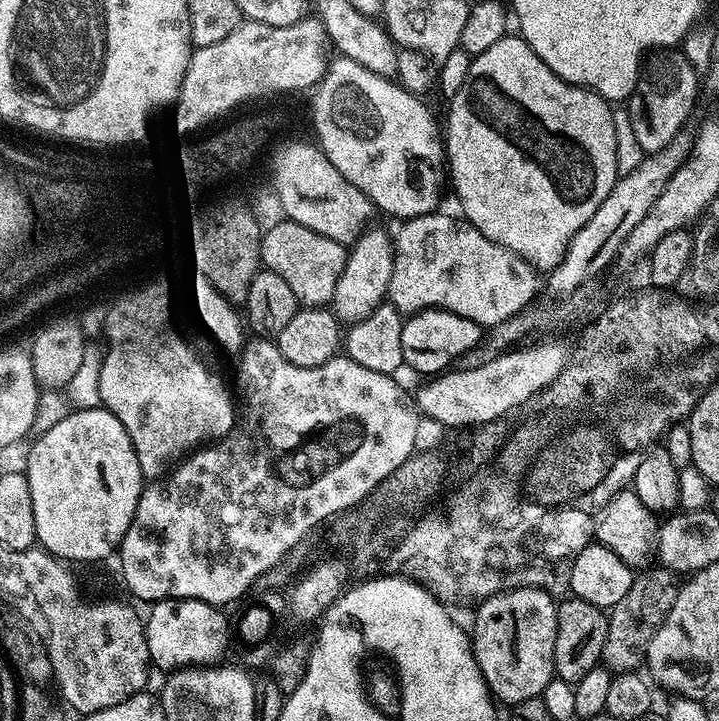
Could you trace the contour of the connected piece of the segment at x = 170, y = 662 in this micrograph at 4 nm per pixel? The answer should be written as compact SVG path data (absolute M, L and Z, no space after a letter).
M157 600L146 612L144 633L146 650L153 669L161 668L167 674L175 669L219 661L228 648L230 620L223 616L215 604L201 600Z

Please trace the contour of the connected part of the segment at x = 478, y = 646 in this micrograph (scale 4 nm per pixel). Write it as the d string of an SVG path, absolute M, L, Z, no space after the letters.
M515 588L494 594L489 600L481 600L475 609L476 621L470 627L472 653L480 667L482 678L488 684L489 692L501 705L521 704L526 702L526 698L543 696L546 686L556 676L554 638L557 607L557 601L549 592L543 592L540 588Z

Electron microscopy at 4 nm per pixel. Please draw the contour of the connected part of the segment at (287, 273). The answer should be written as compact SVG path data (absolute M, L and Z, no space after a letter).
M289 223L287 227L284 236L288 239L288 245L281 250L274 271L290 282L290 288L303 305L331 305L338 278L342 278L342 270L348 261L349 249L334 238L323 236L309 228L301 228L298 224Z

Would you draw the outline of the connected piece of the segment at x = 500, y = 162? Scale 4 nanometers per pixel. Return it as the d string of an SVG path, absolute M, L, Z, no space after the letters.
M519 34L503 36L490 50L471 57L472 65L469 70L469 77L465 85L458 90L458 94L451 97L448 108L448 128L446 124L446 162L450 167L450 178L456 182L456 192L460 198L460 208L463 219L473 224L483 236L490 238L495 244L509 248L517 256L524 257L529 264L540 270L551 270L562 262L574 234L594 218L594 210L606 202L610 190L615 186L618 179L616 170L616 135L614 134L614 108L609 101L604 100L596 92L589 88L580 88L576 84L566 82L534 50L529 46L524 37Z

